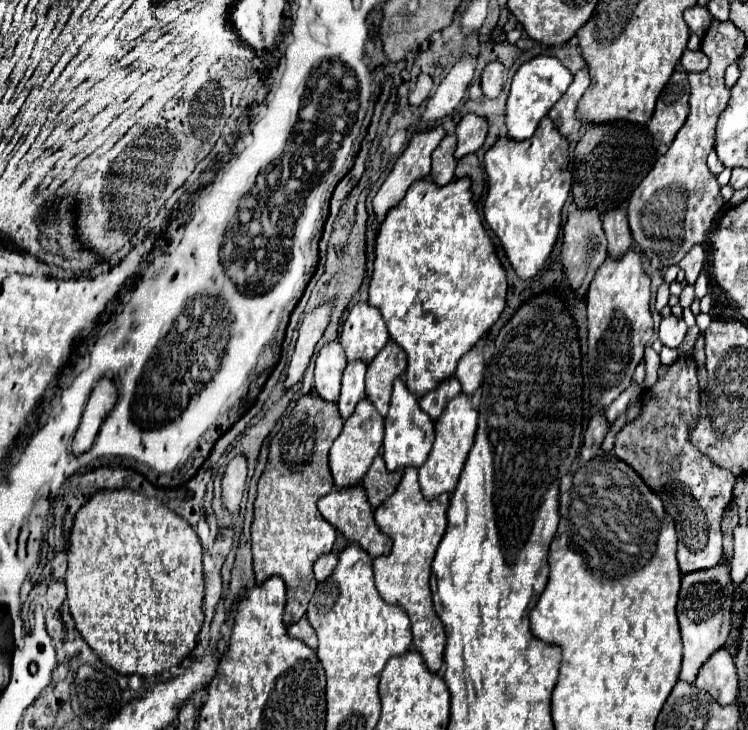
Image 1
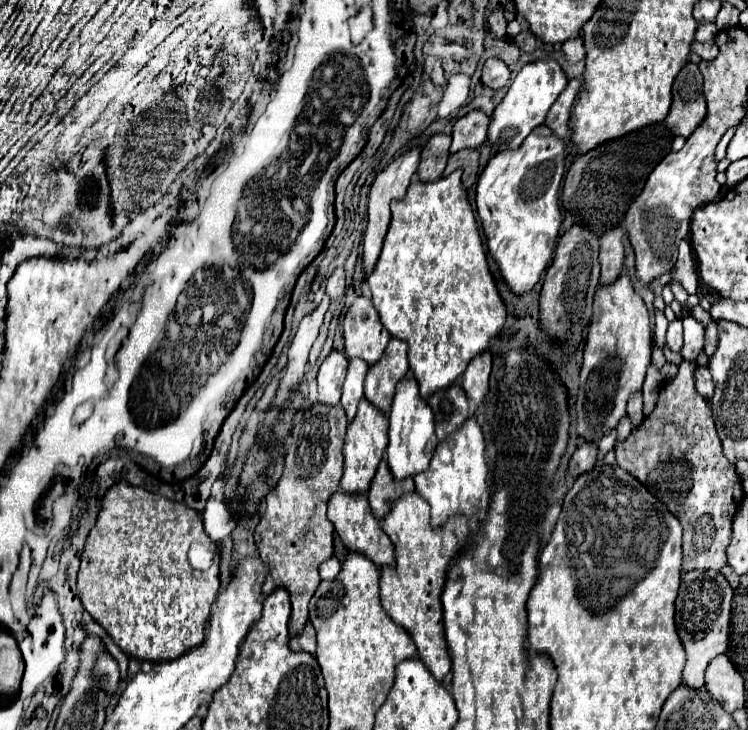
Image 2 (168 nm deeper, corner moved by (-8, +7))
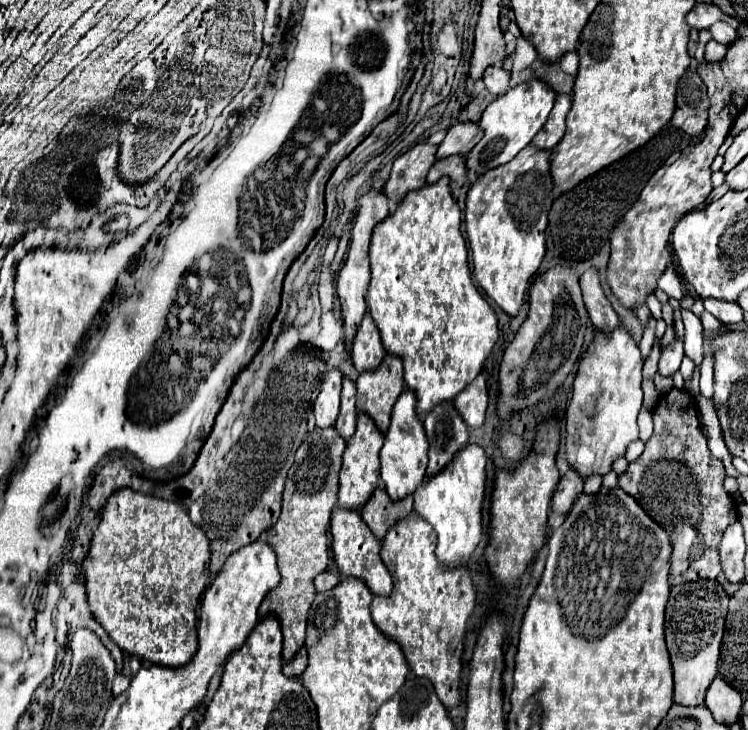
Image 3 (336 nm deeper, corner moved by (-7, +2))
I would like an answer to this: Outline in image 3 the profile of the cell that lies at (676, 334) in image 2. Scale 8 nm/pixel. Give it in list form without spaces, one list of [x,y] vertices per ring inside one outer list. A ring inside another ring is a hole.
[[[675,338],[669,346],[663,348],[661,352],[661,360],[659,360],[659,374],[663,376],[669,376],[669,374],[675,374],[681,366],[681,360],[683,360],[683,342],[679,338]]]

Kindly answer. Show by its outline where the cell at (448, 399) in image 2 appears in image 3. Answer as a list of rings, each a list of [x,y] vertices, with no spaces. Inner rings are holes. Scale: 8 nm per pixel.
[[[451,400],[441,402],[423,418],[423,426],[429,440],[429,466],[427,476],[441,472],[457,450],[461,450],[469,442],[469,428],[455,414],[455,404]]]

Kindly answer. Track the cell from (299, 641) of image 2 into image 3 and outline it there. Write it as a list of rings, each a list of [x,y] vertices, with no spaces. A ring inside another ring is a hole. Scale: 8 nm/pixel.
[[[301,648],[291,662],[283,664],[283,672],[287,676],[301,676],[305,668],[307,668],[307,648]]]

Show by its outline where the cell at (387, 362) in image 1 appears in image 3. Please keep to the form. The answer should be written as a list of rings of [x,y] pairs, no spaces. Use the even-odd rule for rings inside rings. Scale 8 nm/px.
[[[387,354],[383,362],[357,378],[357,410],[369,414],[381,432],[387,432],[395,400],[405,388],[403,360]]]

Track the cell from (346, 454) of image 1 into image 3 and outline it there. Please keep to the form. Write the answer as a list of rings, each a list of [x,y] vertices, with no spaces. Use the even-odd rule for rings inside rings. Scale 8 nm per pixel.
[[[359,412],[357,414],[357,430],[349,438],[347,448],[343,452],[343,468],[339,474],[337,506],[361,510],[361,506],[369,500],[369,496],[373,494],[373,490],[379,484],[379,450],[381,450],[381,446],[383,446],[383,434],[375,426],[375,422],[371,422],[371,418],[367,418],[367,414]]]

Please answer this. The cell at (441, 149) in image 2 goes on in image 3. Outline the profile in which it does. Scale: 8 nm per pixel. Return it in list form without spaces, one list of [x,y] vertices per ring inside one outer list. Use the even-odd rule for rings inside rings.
[[[421,142],[421,144],[415,144],[411,150],[407,150],[401,158],[395,160],[391,176],[383,186],[385,194],[389,196],[391,210],[397,208],[399,200],[407,192],[419,190],[425,186],[427,172],[435,164],[435,152],[437,152],[435,146]]]

